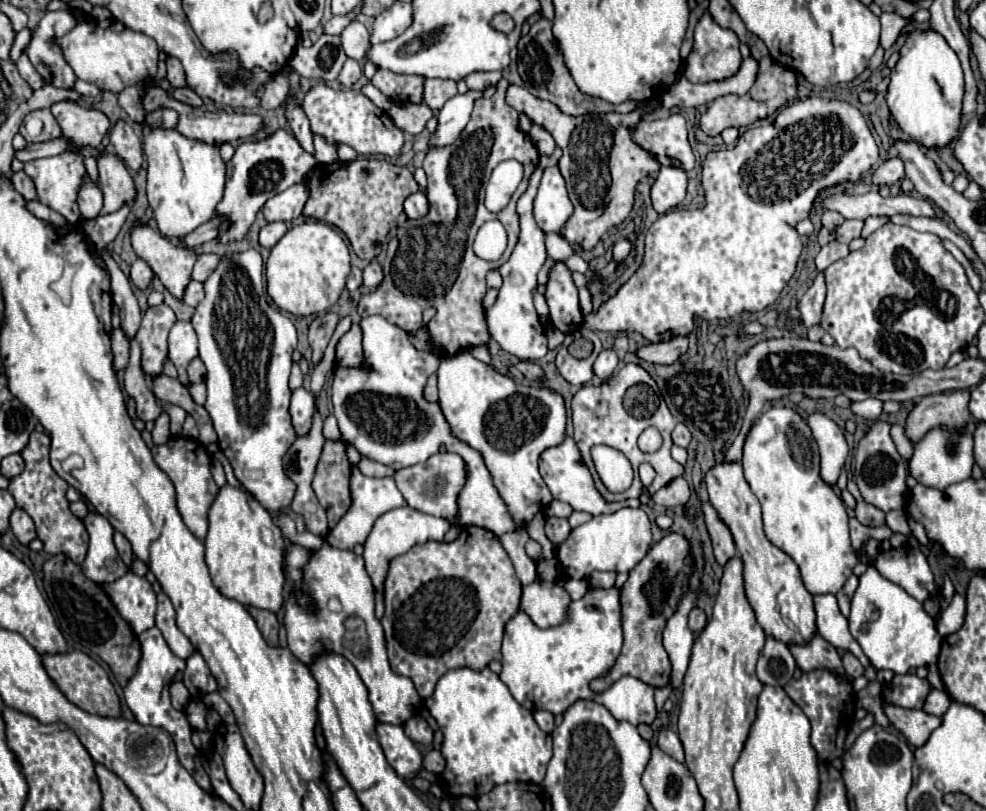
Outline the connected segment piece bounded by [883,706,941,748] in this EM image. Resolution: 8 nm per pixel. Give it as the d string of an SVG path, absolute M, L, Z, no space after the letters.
M883 706L891 724L909 740L911 746L919 748L929 740L935 728L941 726L941 718L931 716L923 710L905 710L899 706Z

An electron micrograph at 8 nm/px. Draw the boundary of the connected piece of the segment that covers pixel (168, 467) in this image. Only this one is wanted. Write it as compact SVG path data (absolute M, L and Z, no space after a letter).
M173 436L173 438L169 438L167 444L155 446L151 452L153 452L153 460L157 462L157 466L171 478L171 482L177 490L177 508L179 508L183 522L199 540L203 540L207 536L207 510L219 490L211 476L211 468L209 468L211 458L209 458L205 446L199 440Z

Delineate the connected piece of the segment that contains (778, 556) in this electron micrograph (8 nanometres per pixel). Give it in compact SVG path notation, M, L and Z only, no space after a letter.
M717 462L705 472L705 486L709 494L709 502L725 520L725 526L731 530L737 552L743 560L743 576L745 576L745 594L749 604L755 610L759 626L765 634L785 642L785 644L805 644L815 634L815 610L813 596L805 590L799 568L791 556L781 552L781 548L773 546L763 532L761 524L761 508L757 496L751 492L743 468L739 462Z

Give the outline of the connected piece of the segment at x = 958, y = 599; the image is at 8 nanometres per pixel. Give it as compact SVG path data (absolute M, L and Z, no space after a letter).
M955 594L951 604L945 610L941 610L941 616L937 620L937 632L939 632L939 636L945 638L945 636L957 632L963 622L965 622L965 598Z

